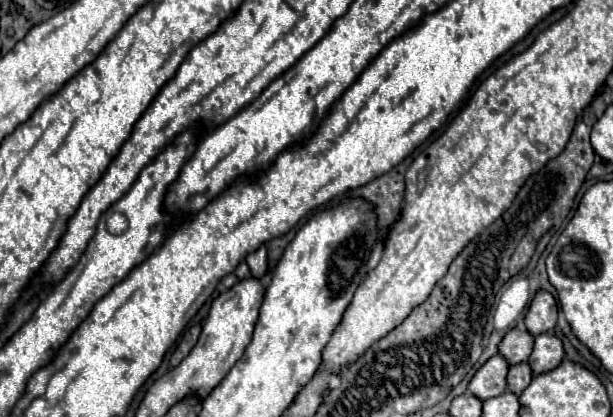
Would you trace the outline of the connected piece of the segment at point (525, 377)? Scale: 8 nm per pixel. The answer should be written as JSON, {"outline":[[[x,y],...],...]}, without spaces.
{"outline":[[[522,362],[522,364],[516,364],[510,368],[508,372],[508,388],[516,394],[522,394],[524,388],[532,382],[532,368],[528,362]]]}

